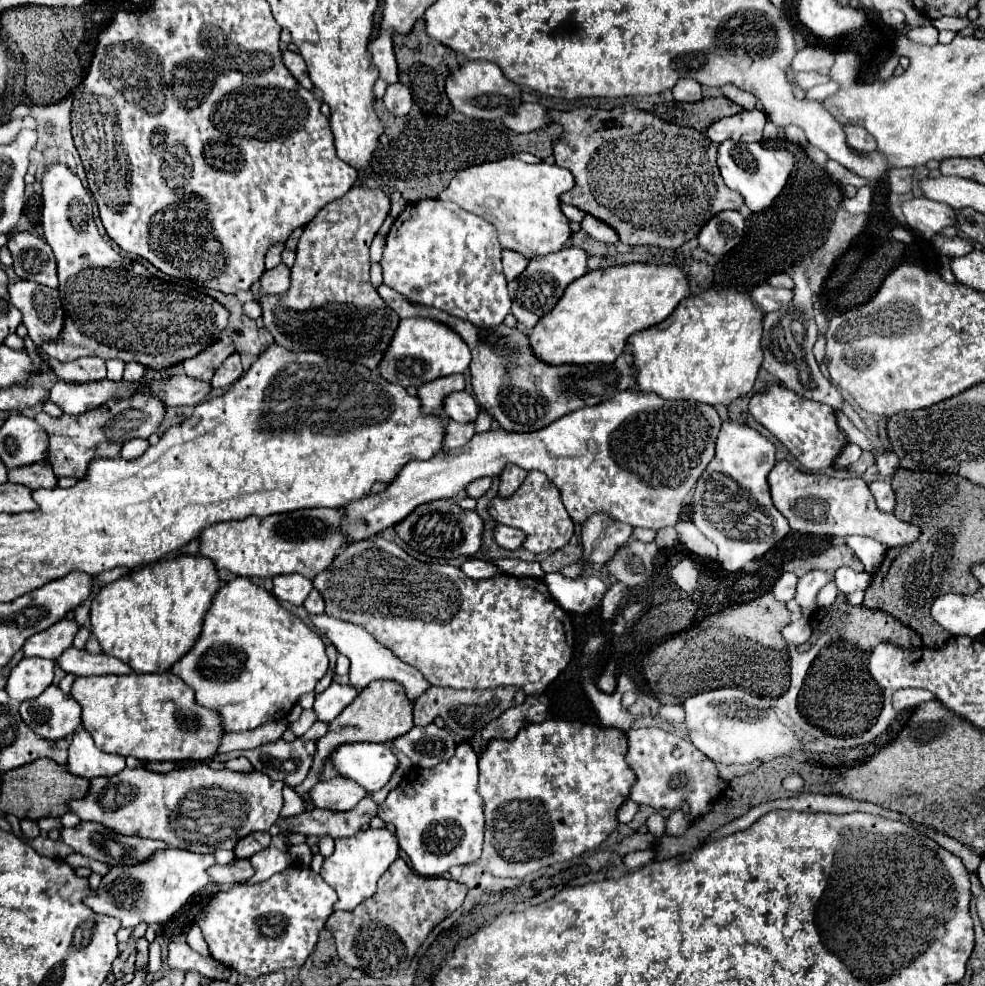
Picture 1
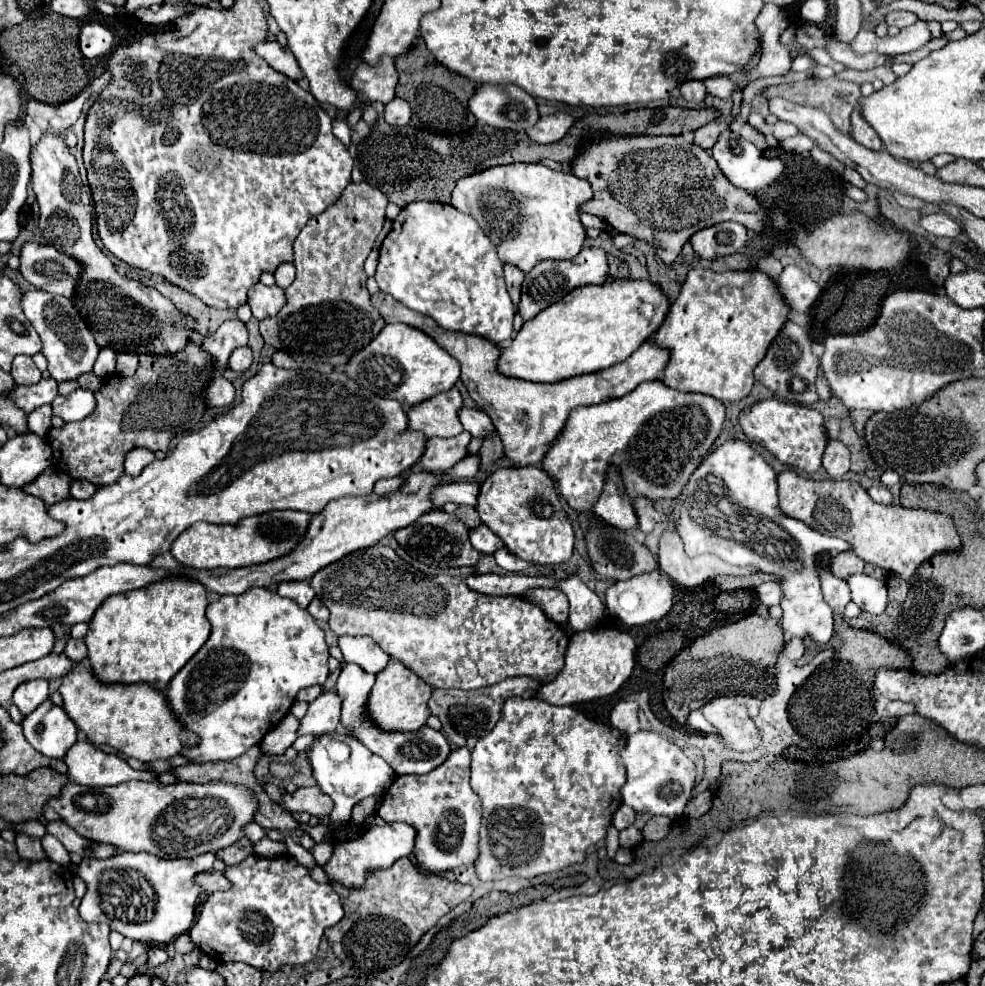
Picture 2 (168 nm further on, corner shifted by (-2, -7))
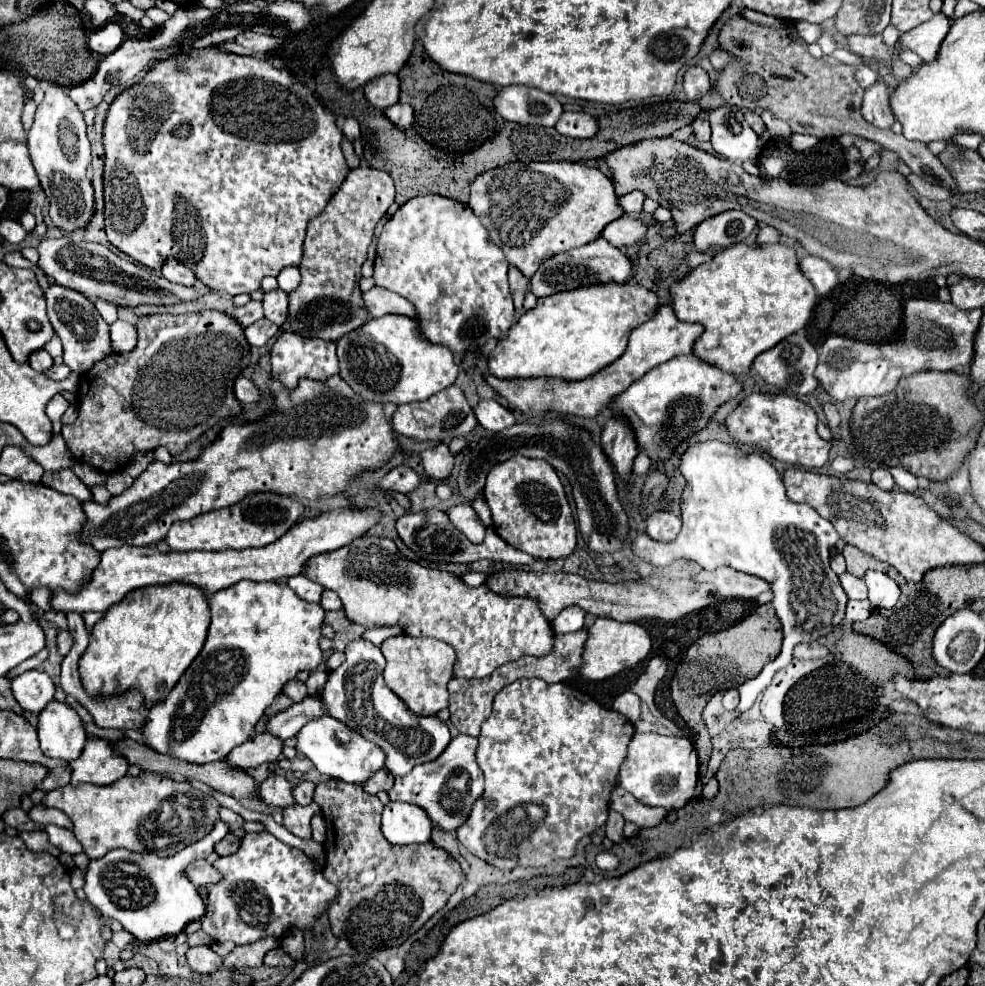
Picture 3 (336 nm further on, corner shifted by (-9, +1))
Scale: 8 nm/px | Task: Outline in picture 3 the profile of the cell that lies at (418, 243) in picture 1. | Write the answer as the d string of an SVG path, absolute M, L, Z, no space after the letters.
M427 194L409 200L395 212L393 218L385 222L383 232L377 238L373 280L377 286L397 292L415 306L417 330L427 342L441 344L455 356L465 356L469 352L477 352L489 340L503 338L515 322L507 270L509 264L503 250L499 246L489 246L485 226L467 204L439 194Z

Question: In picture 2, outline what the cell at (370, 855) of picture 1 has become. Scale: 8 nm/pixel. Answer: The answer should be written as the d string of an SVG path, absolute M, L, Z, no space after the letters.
M386 824L386 826L376 826L372 830L366 830L360 834L356 840L346 840L346 842L334 842L332 848L332 858L326 862L322 868L328 876L328 882L332 886L344 886L348 890L360 890L366 884L366 874L382 868L390 868L398 858L408 856L412 852L414 844L414 828L408 824Z

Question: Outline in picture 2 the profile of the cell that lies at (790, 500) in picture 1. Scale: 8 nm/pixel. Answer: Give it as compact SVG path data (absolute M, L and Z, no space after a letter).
M794 470L778 474L780 510L796 520L802 520L812 530L826 536L836 536L852 544L852 552L874 566L900 574L908 580L920 562L932 558L936 552L960 548L954 518L932 510L908 510L898 504L882 506L872 502L868 492L854 480L810 480L798 476Z

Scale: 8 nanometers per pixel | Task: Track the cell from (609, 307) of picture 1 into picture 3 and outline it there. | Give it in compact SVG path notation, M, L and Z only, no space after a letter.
M603 284L603 286L595 286L595 288L577 288L575 292L559 292L555 296L545 296L545 298L539 298L537 300L537 306L533 310L527 310L507 332L507 336L503 338L503 342L499 340L497 346L493 348L493 352L487 356L487 372L495 378L501 378L501 380L527 380L527 378L561 378L561 380L585 380L593 374L597 374L601 368L609 366L615 358L623 356L625 348L627 348L627 340L629 340L629 334L633 328L637 328L639 324L643 324L645 320L649 320L651 316L655 316L657 312L657 296L639 286L639 284Z

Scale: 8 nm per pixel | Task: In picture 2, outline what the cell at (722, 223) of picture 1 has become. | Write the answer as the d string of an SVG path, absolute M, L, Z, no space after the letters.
M720 222L692 236L692 246L700 258L714 260L718 256L736 254L746 244L748 230L738 222Z

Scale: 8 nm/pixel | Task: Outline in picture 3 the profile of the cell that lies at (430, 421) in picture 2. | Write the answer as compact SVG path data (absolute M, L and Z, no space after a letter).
M447 386L445 390L437 392L429 400L397 406L391 424L393 424L393 428L395 428L397 434L401 434L405 438L411 438L411 440L439 440L439 442L449 442L455 436L467 436L475 428L477 418L473 414L473 410L471 410L471 406L469 406L463 390L457 388L457 386Z

